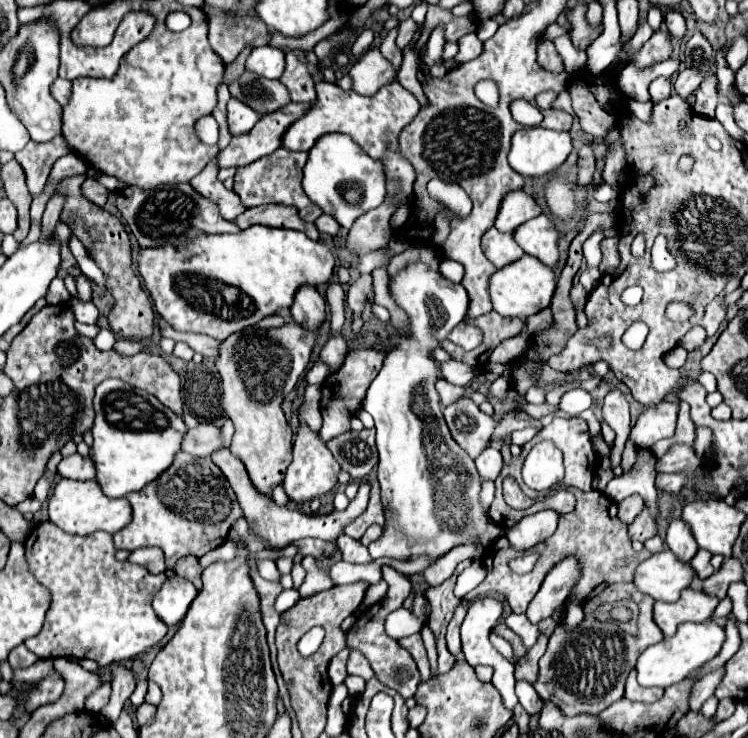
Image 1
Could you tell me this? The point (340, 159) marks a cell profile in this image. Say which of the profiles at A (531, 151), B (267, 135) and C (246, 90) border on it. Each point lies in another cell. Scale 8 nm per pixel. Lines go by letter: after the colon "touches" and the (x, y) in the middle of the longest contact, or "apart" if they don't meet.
A: apart
B: apart
C: apart

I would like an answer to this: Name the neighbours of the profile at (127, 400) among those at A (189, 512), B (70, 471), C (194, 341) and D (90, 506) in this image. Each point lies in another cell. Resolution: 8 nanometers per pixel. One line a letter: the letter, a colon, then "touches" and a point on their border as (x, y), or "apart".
A: touches (156, 477)
B: touches (94, 466)
C: apart
D: touches (106, 494)

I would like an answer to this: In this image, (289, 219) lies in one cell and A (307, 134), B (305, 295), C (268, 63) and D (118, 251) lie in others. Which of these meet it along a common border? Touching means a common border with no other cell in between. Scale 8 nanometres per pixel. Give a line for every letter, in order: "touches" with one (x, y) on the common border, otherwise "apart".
A: apart
B: apart
C: apart
D: apart

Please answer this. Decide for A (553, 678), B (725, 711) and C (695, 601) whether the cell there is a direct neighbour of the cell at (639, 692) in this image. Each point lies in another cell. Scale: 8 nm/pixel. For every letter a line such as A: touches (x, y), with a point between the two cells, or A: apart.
A: touches (626, 681)
B: apart
C: apart

